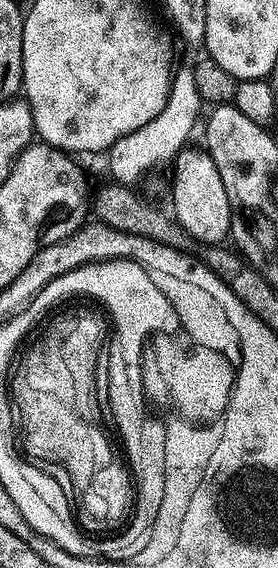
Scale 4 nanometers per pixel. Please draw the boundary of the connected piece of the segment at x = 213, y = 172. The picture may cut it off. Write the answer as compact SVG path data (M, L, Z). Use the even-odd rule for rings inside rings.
M185 147L173 160L175 174L171 177L171 205L175 208L173 217L197 243L217 245L228 240L231 231L232 207L225 183L217 172L217 163L206 148Z

